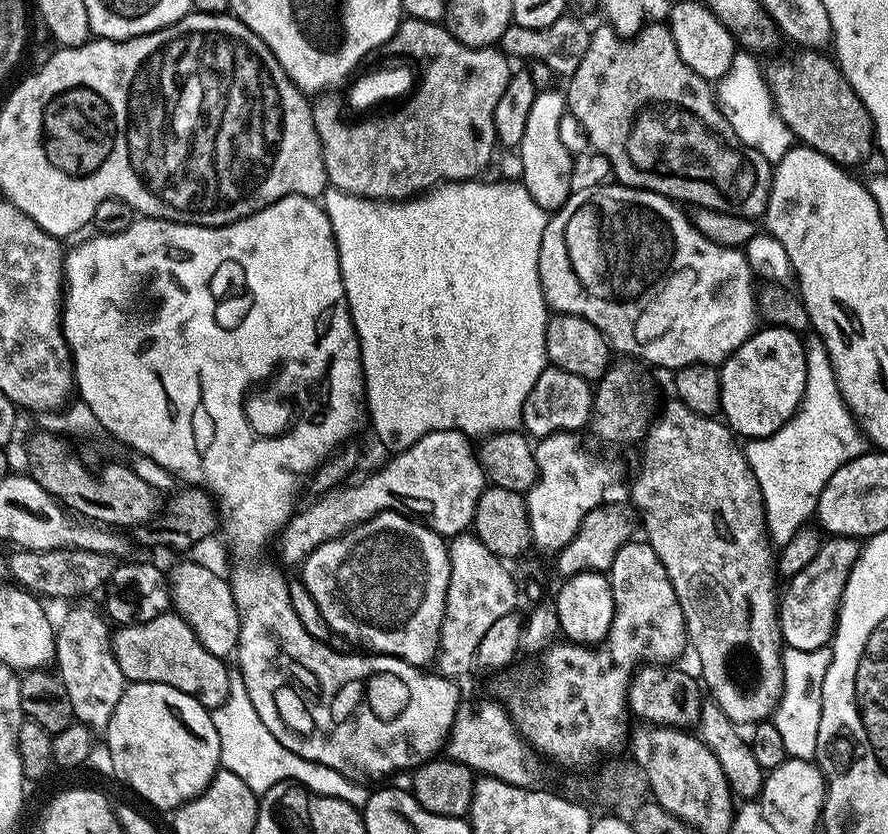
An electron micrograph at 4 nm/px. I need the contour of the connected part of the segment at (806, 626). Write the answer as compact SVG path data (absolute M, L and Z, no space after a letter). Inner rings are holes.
M850 536L825 539L818 554L814 554L814 562L787 581L788 589L785 592L783 589L778 600L780 638L787 647L818 650L831 641L836 631L836 618L840 600L844 597L844 587L850 578L850 570L860 557L860 549L861 545Z

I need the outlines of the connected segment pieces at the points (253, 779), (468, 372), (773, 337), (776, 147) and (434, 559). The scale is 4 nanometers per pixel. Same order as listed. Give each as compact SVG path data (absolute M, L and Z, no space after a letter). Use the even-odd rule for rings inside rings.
M233 691L230 702L211 709L211 714L218 730L221 765L226 770L238 774L238 778L242 778L242 782L246 782L252 792L262 794L270 790L270 786L291 782L302 785L314 794L338 798L342 802L350 802L355 808L363 809L369 794L369 789L363 783L338 774L338 770L330 766L322 766L310 758L302 758L286 750L286 746L282 746L282 742L278 742L278 738L274 738L274 734L266 730L266 726L262 726L262 718L258 718L250 698L244 691Z
M481 178L445 182L415 198L406 200L367 200L334 187L324 189L322 207L330 218L336 239L342 286L346 294L352 326L360 339L360 361L364 371L366 416L372 419L376 436L389 448L389 453L405 452L418 438L438 430L463 432L469 438L487 438L497 432L515 432L524 422L524 403L538 382L538 374L548 364L546 326L550 309L544 301L538 278L538 250L542 250L542 234L549 213L539 208L524 189L523 183L511 184L508 178L484 181Z
M775 326L762 328L753 331L748 340L742 342L742 346L738 346L738 350L731 352L727 360L718 368L722 420L740 438L755 438L774 434L786 421L792 419L796 408L802 402L802 394L806 390L804 340L791 328Z
M738 54L732 59L730 70L715 85L716 106L731 126L732 133L745 148L752 148L769 162L781 160L794 146L791 130L776 113L776 103L772 101L772 90L768 86L765 73L760 72L760 64L755 55Z
M399 510L390 512L379 512L376 516L371 516L366 522L357 524L354 528L349 528L341 536L336 536L333 540L328 540L322 546L318 546L312 552L308 553L302 561L302 579L306 590L317 603L318 610L328 623L329 629L338 634L344 635L351 640L353 645L362 647L372 654L382 656L393 656L399 660L405 660L408 664L417 666L428 666L428 663L435 661L438 656L438 647L440 644L440 627L444 617L444 607L446 606L446 590L450 582L450 558L448 557L448 546L445 537L439 536L432 531L427 524L419 519L413 518Z

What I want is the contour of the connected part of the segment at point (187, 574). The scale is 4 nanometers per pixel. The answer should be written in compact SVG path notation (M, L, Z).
M184 560L176 564L167 573L166 579L170 589L170 604L175 615L182 617L202 646L210 654L221 658L228 658L235 653L240 629L240 619L236 610L236 603L232 598L232 585L224 580L212 568L204 564L195 564L192 560Z

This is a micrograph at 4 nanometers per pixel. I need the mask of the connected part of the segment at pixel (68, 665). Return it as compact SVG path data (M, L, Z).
M72 608L65 614L64 621L56 628L54 661L55 671L70 698L75 723L84 725L92 734L103 733L107 729L114 706L118 706L118 698L122 698L126 687L116 655L110 647L109 625L105 617L97 612L90 608Z

